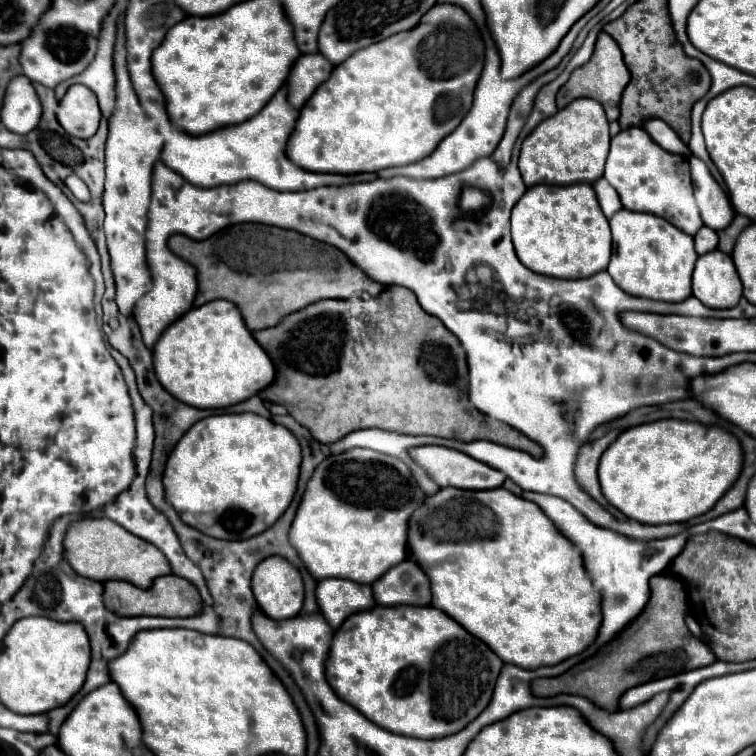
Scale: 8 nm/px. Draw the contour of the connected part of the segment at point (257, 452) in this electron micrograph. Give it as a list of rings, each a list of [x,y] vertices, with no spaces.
[[[244,412],[244,414],[218,414],[218,416],[208,416],[204,420],[198,420],[174,446],[174,450],[170,452],[166,466],[164,466],[164,476],[162,476],[162,484],[164,484],[164,498],[166,502],[178,512],[180,520],[184,524],[188,524],[190,528],[198,528],[202,534],[206,536],[214,536],[218,540],[244,540],[250,536],[256,536],[260,532],[264,532],[266,528],[270,528],[280,514],[290,506],[292,496],[296,492],[296,482],[298,482],[298,472],[300,472],[300,444],[296,440],[296,436],[286,430],[280,424],[270,422],[268,418],[262,418],[258,414],[252,412]]]

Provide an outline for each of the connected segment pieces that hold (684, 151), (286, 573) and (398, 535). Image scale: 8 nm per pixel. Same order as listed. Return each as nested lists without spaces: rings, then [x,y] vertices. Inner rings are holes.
[[[650,118],[650,120],[644,120],[642,122],[642,128],[656,140],[656,144],[660,144],[664,150],[668,152],[674,152],[674,154],[682,154],[682,156],[688,156],[690,150],[688,146],[678,138],[678,134],[668,126],[664,124],[662,120],[656,120],[656,118]]]
[[[270,556],[256,566],[252,592],[260,610],[272,620],[294,618],[304,600],[304,586],[298,570],[278,556]]]
[[[352,448],[342,454],[332,454],[316,466],[298,504],[288,538],[314,580],[346,578],[358,584],[372,584],[406,558],[408,518],[422,500],[424,492],[416,486],[404,462],[374,450]]]

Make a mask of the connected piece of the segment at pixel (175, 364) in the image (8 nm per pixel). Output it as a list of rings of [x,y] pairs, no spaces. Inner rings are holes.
[[[214,300],[214,302],[206,302],[200,308],[188,310],[182,318],[178,318],[162,332],[152,352],[154,352],[154,372],[158,372],[158,382],[172,396],[196,408],[226,408],[238,404],[258,394],[274,380],[272,360],[266,356],[262,348],[258,348],[258,342],[244,326],[238,308],[228,300]]]

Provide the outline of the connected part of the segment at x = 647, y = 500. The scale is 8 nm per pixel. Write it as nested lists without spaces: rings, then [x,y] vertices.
[[[670,418],[624,430],[602,454],[598,462],[598,482],[608,504],[620,510],[626,518],[642,524],[676,524],[706,514],[734,484],[740,468],[742,448],[730,432]]]

